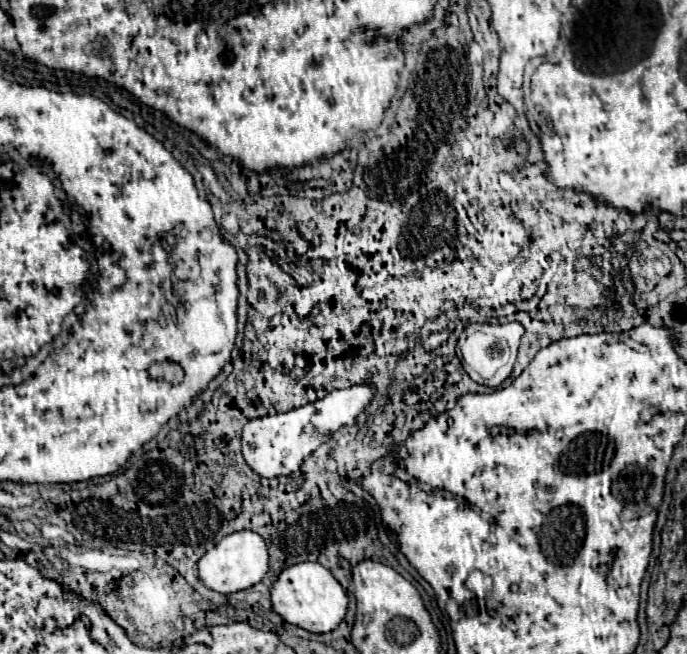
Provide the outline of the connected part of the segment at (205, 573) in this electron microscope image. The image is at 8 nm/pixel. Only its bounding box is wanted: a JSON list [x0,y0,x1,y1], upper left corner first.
[197,531,269,595]

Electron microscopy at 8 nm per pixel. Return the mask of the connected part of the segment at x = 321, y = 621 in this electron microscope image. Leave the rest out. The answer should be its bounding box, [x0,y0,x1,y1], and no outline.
[271,563,347,633]

